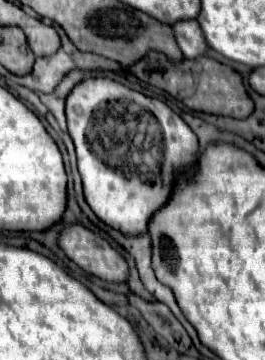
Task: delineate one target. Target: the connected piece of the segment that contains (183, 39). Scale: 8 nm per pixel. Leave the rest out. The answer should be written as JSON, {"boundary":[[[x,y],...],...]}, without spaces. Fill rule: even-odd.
{"boundary":[[[183,20],[183,22],[175,24],[173,28],[175,28],[177,44],[183,50],[185,58],[199,58],[207,52],[209,44],[207,44],[197,20]]]}

